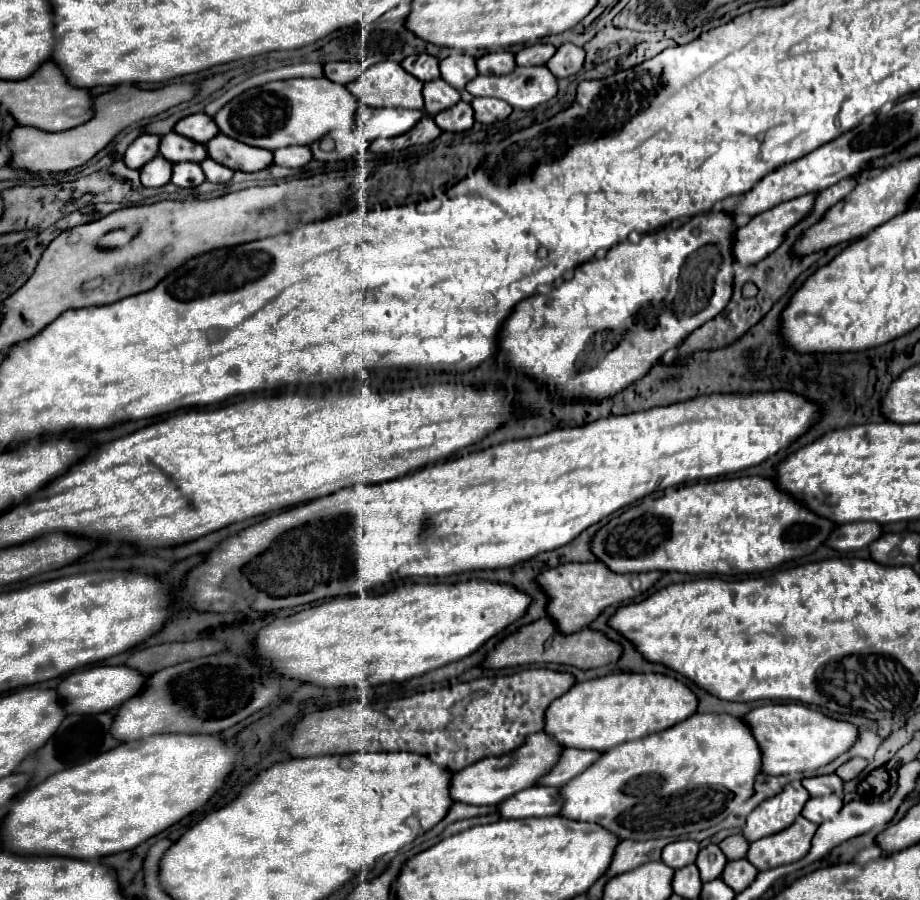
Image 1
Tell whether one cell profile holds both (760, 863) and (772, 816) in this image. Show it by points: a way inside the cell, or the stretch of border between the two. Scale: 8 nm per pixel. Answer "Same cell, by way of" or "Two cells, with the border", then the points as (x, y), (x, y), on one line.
Two cells, with the border (750, 843), (772, 834), (780, 833), (782, 830), (787, 830), (788, 826), (792, 826), (802, 815)

